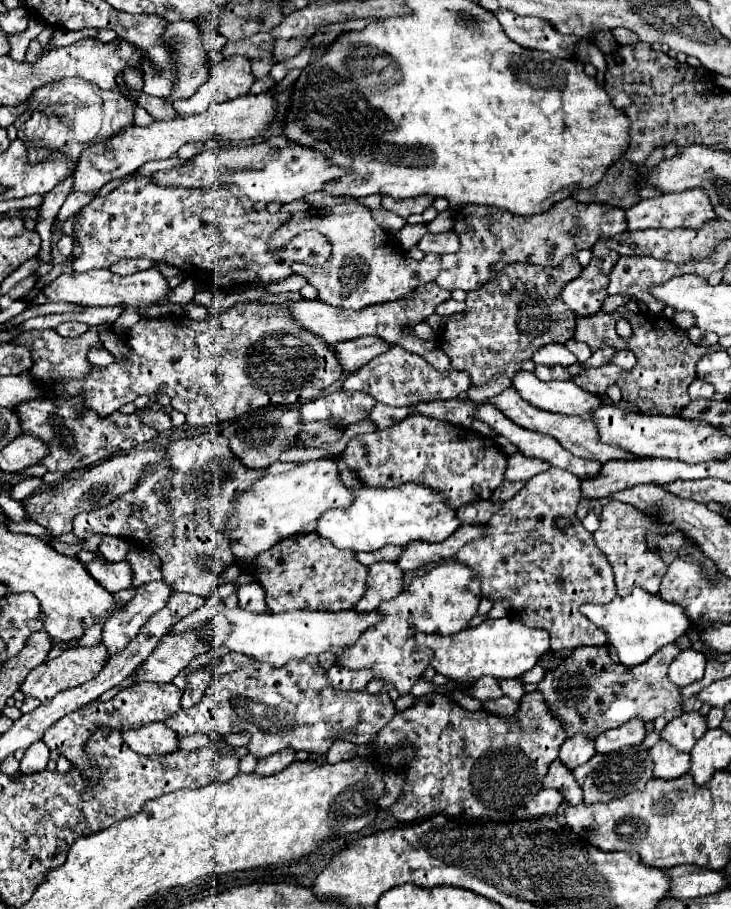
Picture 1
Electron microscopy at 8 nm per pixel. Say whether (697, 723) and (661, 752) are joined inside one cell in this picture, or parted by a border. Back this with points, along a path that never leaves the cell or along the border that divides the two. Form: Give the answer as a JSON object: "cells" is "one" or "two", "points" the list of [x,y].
{"cells":"two","points":[[661,739],[667,740],[667,742],[671,744],[671,746],[674,746],[678,751],[690,753]]}

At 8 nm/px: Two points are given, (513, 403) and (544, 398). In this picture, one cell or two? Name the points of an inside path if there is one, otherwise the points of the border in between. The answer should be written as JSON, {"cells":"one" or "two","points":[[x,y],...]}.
{"cells":"two","points":[[513,386],[529,404],[541,408],[541,410],[565,416],[590,417]]}

